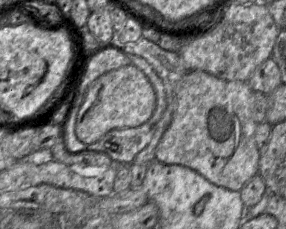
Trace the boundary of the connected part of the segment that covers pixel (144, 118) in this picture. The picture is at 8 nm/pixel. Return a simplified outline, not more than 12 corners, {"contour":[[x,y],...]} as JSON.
{"contour":[[129,64],[97,78],[77,115],[85,144],[138,127],[156,108]]}

